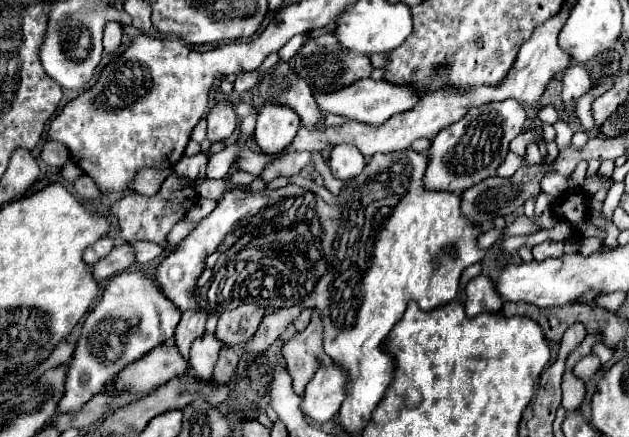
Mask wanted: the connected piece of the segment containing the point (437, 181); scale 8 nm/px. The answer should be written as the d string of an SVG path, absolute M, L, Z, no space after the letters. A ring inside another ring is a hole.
M505 99L501 103L487 103L485 107L473 107L459 123L441 131L429 153L429 167L425 173L425 187L433 191L465 191L487 177L493 177L497 167L505 161L509 153L509 143L515 139L525 125L527 113L515 99Z

